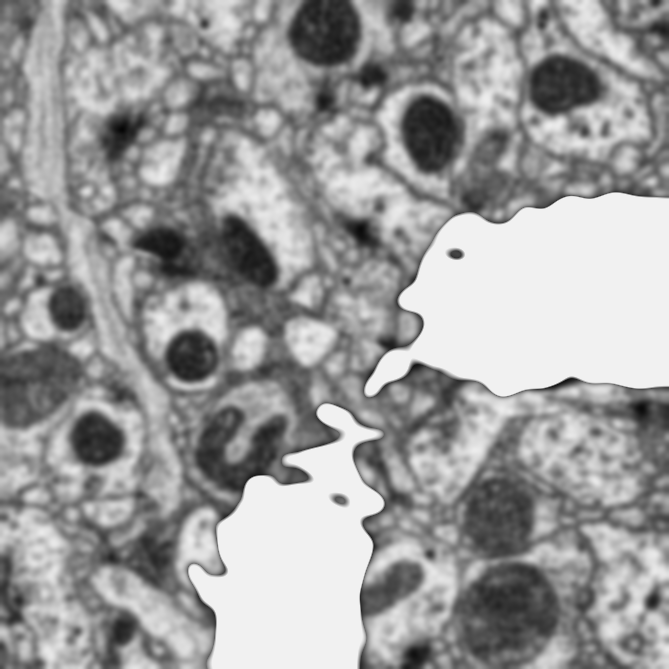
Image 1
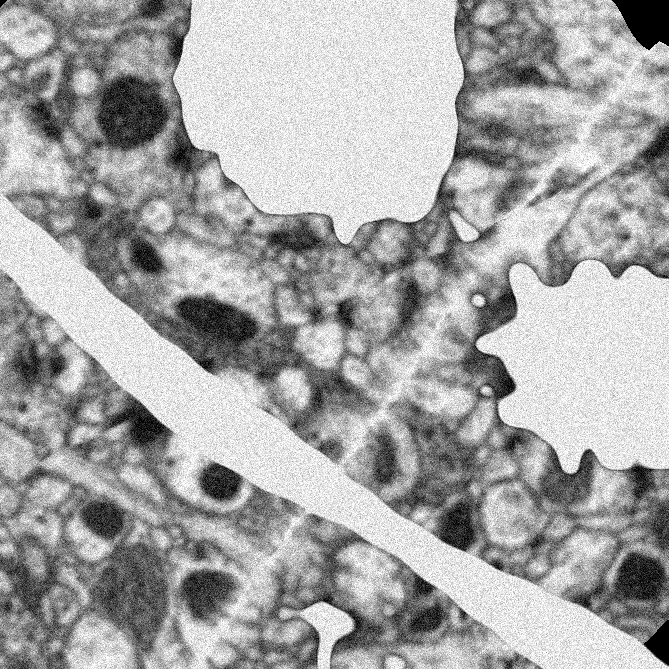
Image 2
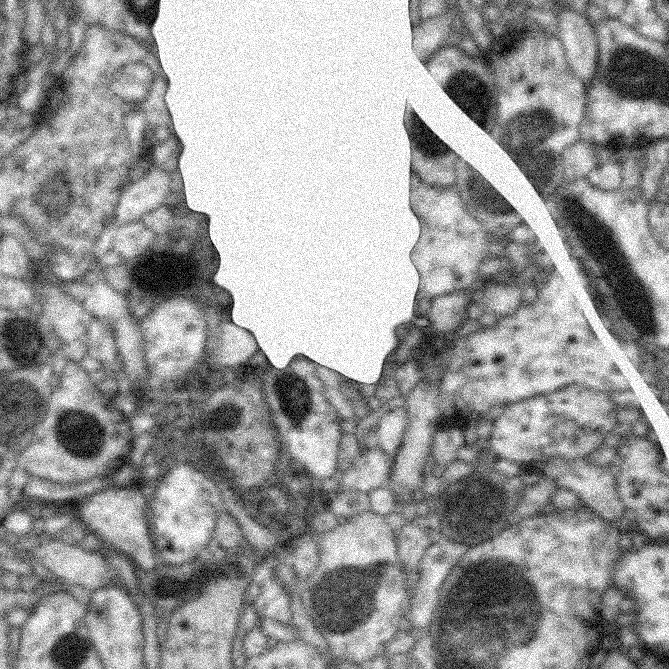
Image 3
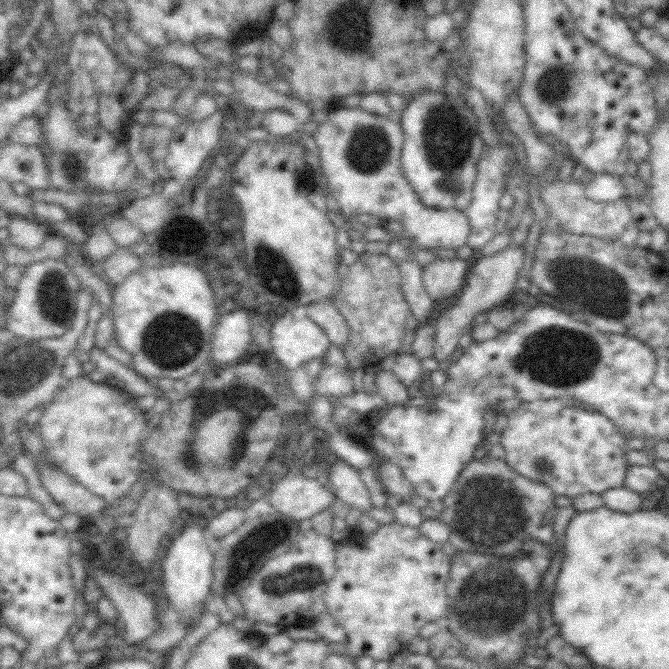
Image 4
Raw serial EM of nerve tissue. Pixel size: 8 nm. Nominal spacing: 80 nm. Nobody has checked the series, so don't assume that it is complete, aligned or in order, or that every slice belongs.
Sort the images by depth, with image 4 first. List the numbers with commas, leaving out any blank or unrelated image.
4, 1, 2, 3

